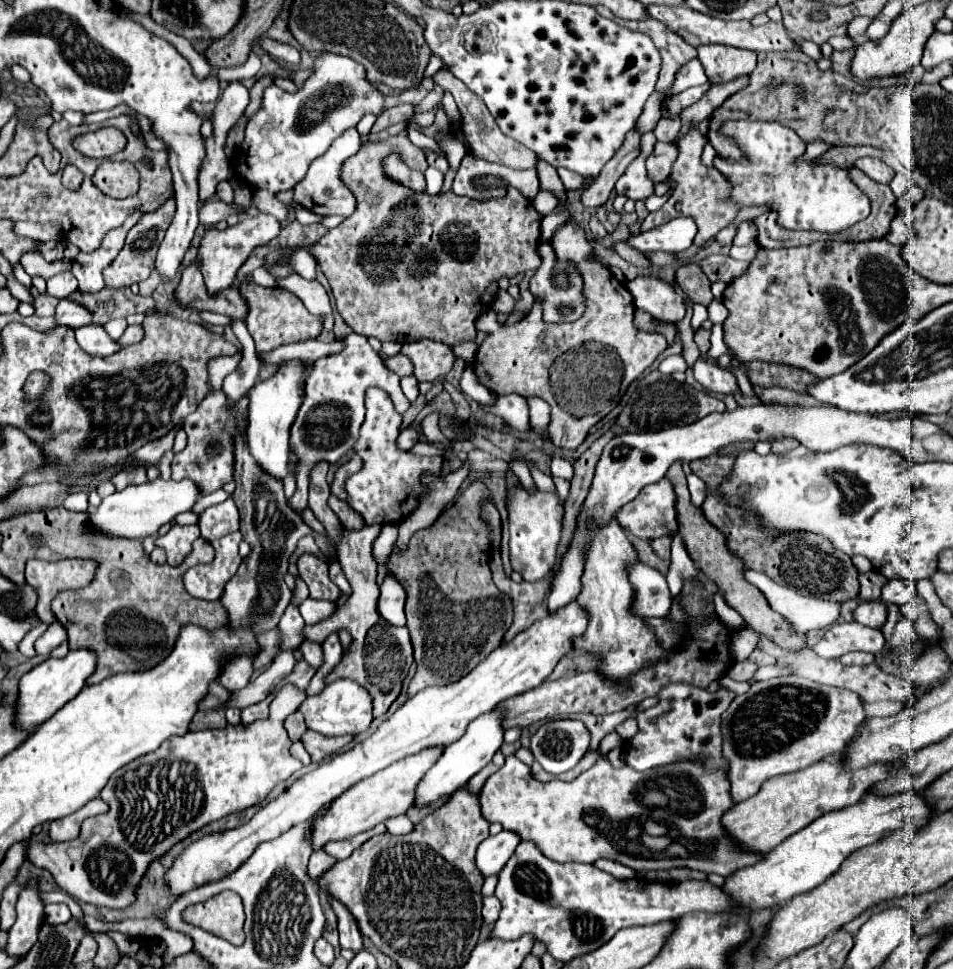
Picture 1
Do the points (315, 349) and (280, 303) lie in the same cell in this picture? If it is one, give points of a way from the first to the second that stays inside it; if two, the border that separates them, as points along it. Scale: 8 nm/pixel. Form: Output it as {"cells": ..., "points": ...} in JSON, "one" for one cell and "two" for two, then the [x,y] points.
{"cells":"two","points":[[258,354],[263,354],[278,349],[280,346],[286,344],[317,339]]}

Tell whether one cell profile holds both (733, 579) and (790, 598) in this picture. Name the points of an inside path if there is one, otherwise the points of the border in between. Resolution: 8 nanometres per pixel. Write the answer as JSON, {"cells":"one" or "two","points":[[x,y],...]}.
{"cells":"two","points":[[744,568],[744,578],[751,585],[761,590],[761,593],[765,595],[766,600],[769,602],[770,608],[778,611],[791,626]]}

